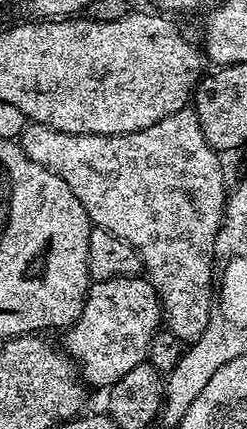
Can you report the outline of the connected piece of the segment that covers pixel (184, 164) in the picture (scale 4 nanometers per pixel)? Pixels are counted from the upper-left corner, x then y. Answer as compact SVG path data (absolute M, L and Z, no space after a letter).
M194 110L178 111L161 121L157 121L157 125L149 125L149 129L141 129L128 135L74 135L73 133L61 133L49 125L28 122L27 128L23 130L17 142L30 159L37 161L37 165L45 165L45 169L57 173L57 177L61 177L61 181L65 181L65 185L69 185L69 189L73 189L77 201L81 201L81 205L85 205L85 213L91 218L94 226L129 241L129 245L133 245L139 250L139 256L143 258L145 277L153 285L153 289L159 298L159 305L163 309L162 322L165 324L166 330L171 331L187 345L191 345L196 339L199 339L209 322L213 300L215 242L217 241L219 226L223 220L223 207L227 204L229 187L228 184L223 184L223 163L219 160L222 159L220 152L214 151L209 145L209 141L205 141L205 133L201 133L201 125L197 121Z

